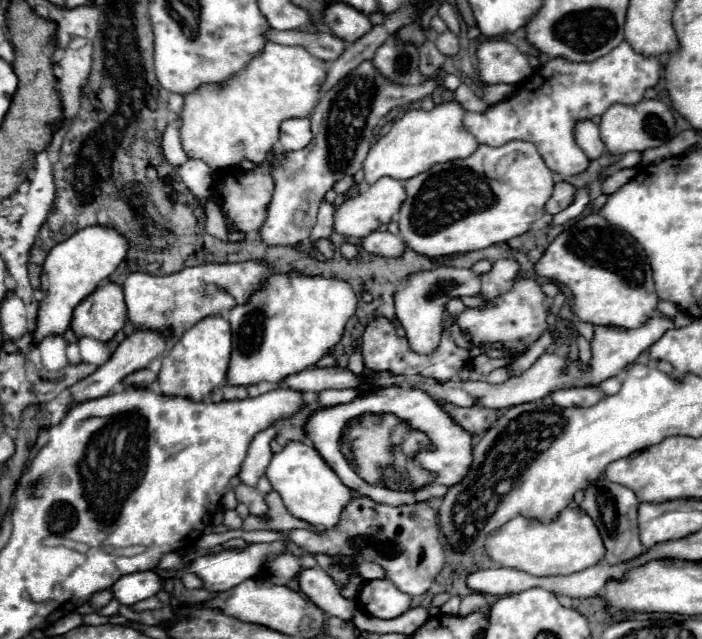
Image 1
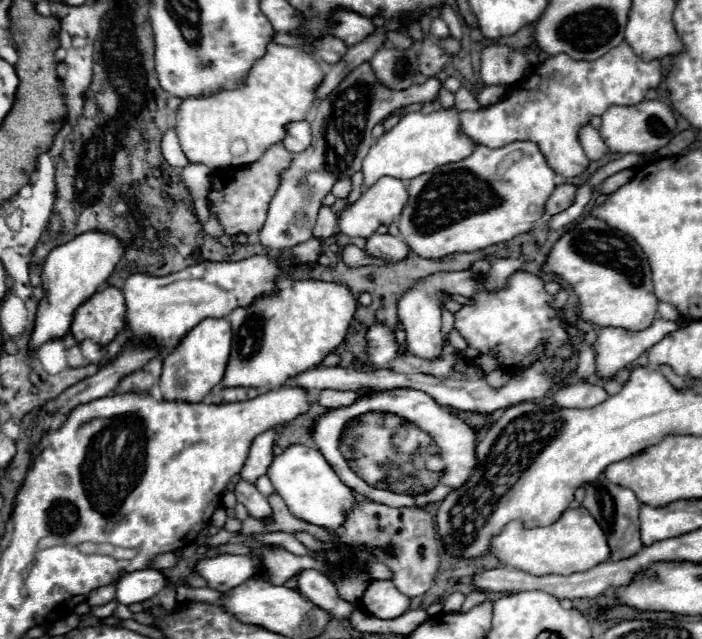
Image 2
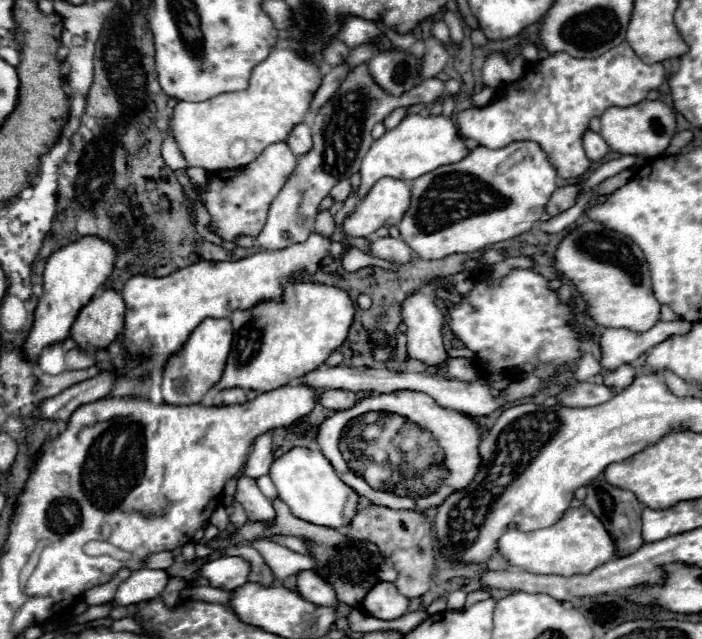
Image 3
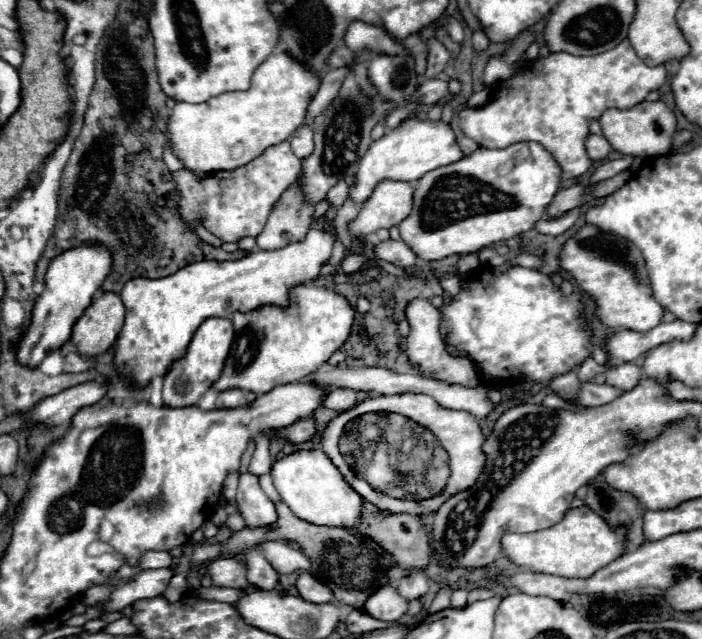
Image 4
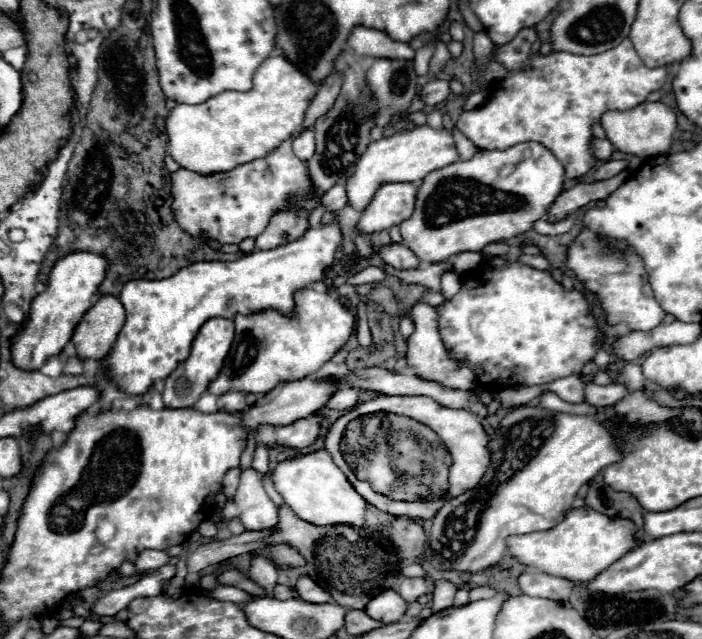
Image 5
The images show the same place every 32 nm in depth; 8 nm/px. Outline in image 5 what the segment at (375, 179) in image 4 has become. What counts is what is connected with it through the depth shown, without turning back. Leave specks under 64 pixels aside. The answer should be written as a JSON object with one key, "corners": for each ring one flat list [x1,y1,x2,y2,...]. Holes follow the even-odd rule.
{"corners":[[416,126,412,132,398,132,390,138,380,138,378,142,370,142,364,156,360,156,354,174,344,180,348,204,354,210,364,212,364,208,368,208,380,184,418,182,424,176,428,176,428,172,434,172,436,168,444,168,456,160,458,160,458,152,454,148,452,134,448,134,446,130,432,130,430,126]]}

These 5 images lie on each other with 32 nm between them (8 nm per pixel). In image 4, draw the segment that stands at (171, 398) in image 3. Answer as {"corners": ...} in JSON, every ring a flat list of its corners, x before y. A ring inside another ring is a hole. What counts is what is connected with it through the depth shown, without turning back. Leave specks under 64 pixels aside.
{"corners":[[208,318,194,334,194,338,190,340,188,352,184,358,176,360,172,370,164,376,164,390,162,390,162,398,164,404,170,408,182,408,182,406,194,406,200,396,218,380,224,360,230,352,230,344,232,338,236,336,232,320,228,318]]}

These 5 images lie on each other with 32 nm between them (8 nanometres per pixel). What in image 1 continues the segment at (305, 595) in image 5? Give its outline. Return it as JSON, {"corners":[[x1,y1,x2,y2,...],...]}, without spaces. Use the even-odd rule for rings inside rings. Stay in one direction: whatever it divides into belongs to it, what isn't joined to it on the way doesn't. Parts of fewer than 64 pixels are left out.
{"corners":[[320,568,302,570,298,576,300,592,306,594,318,608,322,608,328,616,336,616,340,620,352,620,356,612,356,602,340,596,336,582]]}

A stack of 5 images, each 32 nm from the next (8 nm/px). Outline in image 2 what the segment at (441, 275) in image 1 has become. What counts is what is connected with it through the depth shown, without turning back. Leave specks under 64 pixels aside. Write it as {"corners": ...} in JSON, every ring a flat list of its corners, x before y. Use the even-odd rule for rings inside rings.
{"corners":[[462,270,462,272,438,272,432,274,424,280,420,280,414,288,410,288,408,292,402,294,400,302,398,302,398,316,400,322,404,324,406,330,406,342,408,342,408,352,412,352,414,356,420,356,424,360,436,360,440,358,442,352,442,302,444,296,442,294,462,294,462,296,472,296,478,290,480,280,474,278,474,274,470,270]]}

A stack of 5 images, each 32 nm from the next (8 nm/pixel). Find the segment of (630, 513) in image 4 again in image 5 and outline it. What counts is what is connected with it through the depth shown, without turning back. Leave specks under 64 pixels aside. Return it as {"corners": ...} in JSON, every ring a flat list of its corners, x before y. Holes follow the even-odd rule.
{"corners":[[592,482,588,496,586,496,586,506,590,506,592,510,606,514,606,516,622,516,622,518,630,518,636,526,638,526,638,542,644,540,644,532,642,532,642,508,636,502,634,496,626,494,626,492,616,492,610,486,606,486,604,482]]}

